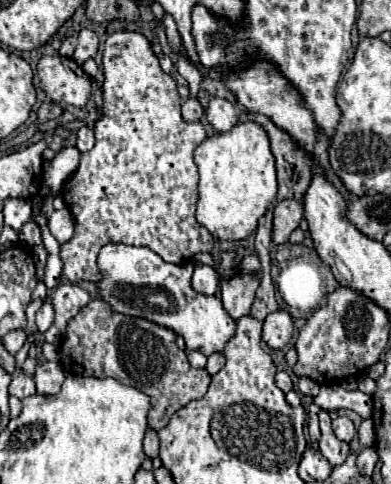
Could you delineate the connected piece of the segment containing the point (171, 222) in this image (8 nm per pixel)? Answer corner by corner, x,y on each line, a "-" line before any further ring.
114,32
106,38
106,44
104,44
104,58
102,58
102,68
104,68
104,84
102,84
102,108
100,108
100,116
96,118
94,122
94,134
96,134
96,144
92,150
88,150
86,154
82,154
82,160
80,160
80,166
78,170
72,174
72,178
64,184
62,188
62,198
68,206
68,210
72,212
74,216
74,236
60,246
60,258
62,258
62,280
66,282
82,282
82,280
88,280
88,282
94,282
98,284
98,278
102,278
102,272
98,270
98,262
96,262
96,256
98,256
98,250
102,246
106,246
106,242
126,242
128,246
146,246
150,250
154,250
156,254
160,254
160,258
164,262
174,262
174,264
186,264
192,260
192,256
200,254
202,248
212,248
214,244
214,238
212,234
200,226
194,218
194,212
196,212
196,200
198,200
198,168
194,164
194,150
204,142
206,138
206,130
200,122
186,122
182,118
182,112
180,112
180,96
176,92
176,82
170,74
166,74
162,68
160,68
160,62
158,62
158,56
152,52
152,46
150,42
138,34
138,32

